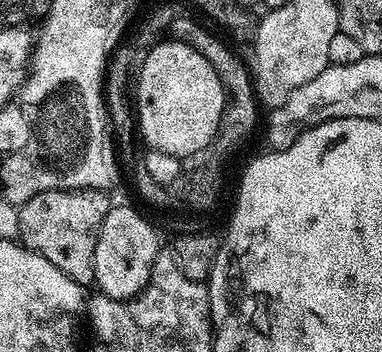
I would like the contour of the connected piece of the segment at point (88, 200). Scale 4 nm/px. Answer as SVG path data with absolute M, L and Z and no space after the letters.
M93 188L87 190L46 190L42 194L34 194L25 204L18 208L18 240L24 247L32 252L42 254L46 262L58 266L74 282L82 286L88 286L96 279L94 270L94 250L98 246L98 234L102 230L102 222L106 222L106 214L114 207L114 200L111 200L108 192L99 192Z

